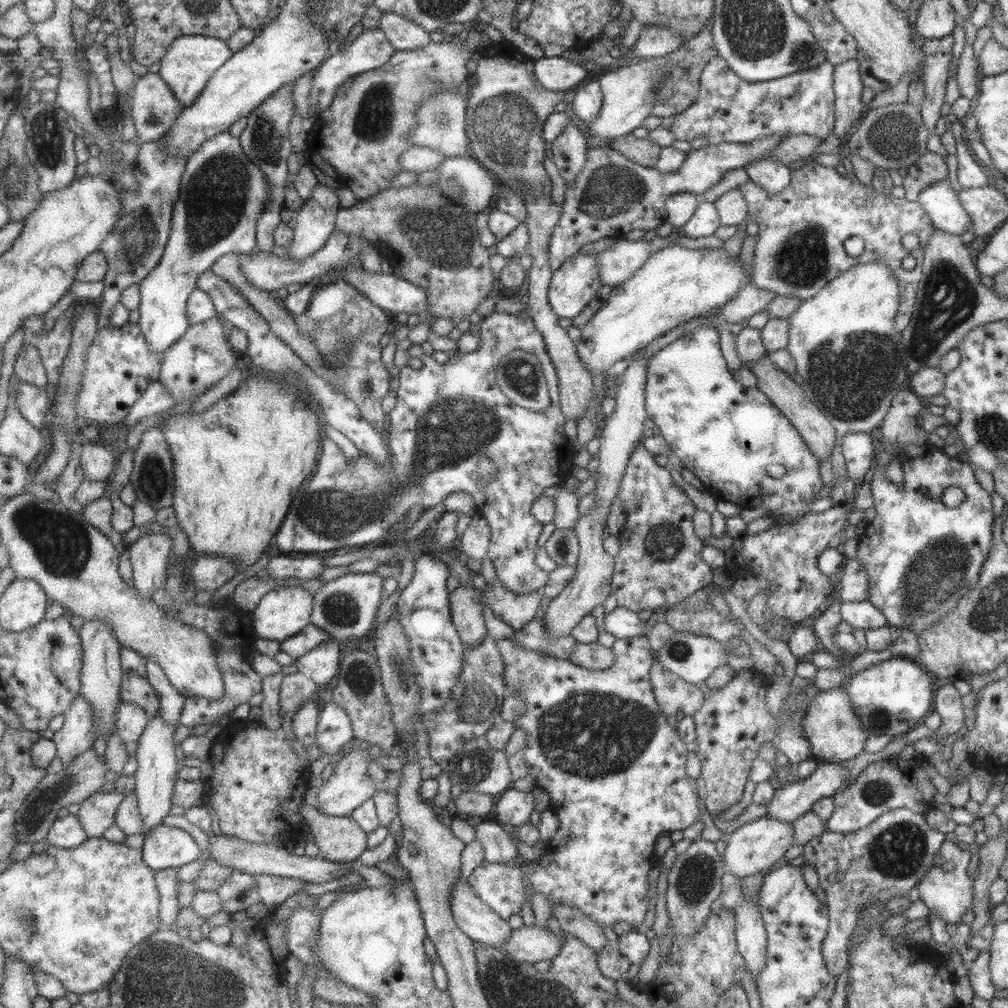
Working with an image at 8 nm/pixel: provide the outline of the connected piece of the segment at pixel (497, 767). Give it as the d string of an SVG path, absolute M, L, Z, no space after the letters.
M485 735L478 736L477 739L463 744L463 748L457 752L455 759L445 763L442 768L443 771L449 772L453 781L452 795L454 797L465 791L498 797L502 792L511 788L513 782L505 754L501 750L489 747Z

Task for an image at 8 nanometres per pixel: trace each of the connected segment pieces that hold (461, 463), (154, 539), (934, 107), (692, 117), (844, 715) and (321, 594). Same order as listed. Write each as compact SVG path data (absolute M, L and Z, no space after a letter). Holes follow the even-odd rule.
M505 312L501 313L491 313L489 316L482 317L479 321L479 331L476 335L480 338L480 345L472 353L456 353L455 356L449 359L449 362L440 364L436 362L431 355L425 354L425 350L421 348L421 344L411 345L409 348L409 354L413 359L418 359L422 362L422 367L413 367L412 365L405 365L401 368L400 374L400 385L396 391L396 407L388 414L389 417L389 427L387 428L387 439L388 445L390 446L391 460L390 467L386 467L384 464L381 464L379 461L376 461L374 458L371 458L365 452L361 451L359 456L356 459L349 459L343 450L330 440L328 437L322 440L322 453L318 460L318 467L316 468L315 474L312 476L312 479L309 481L308 485L304 488L304 491L300 492L297 498L294 500L294 503L291 505L291 510L287 514L286 519L283 521L281 528L276 534L276 544L279 550L286 554L288 552L301 552L310 554L311 552L325 552L325 550L337 550L337 548L345 548L346 546L351 547L368 547L373 542L385 542L389 543L394 538L397 538L397 529L398 526L407 520L407 514L415 508L415 506L421 506L423 510L427 510L437 506L444 502L444 500L455 491L466 492L474 498L474 503L477 506L478 511L481 515L488 520L487 526L490 528L490 541L488 544L488 549L486 552L486 557L493 563L496 577L502 582L502 585L511 592L517 594L523 594L526 592L531 592L537 589L541 589L542 586L545 586L545 583L548 581L548 572L543 571L535 565L533 558L535 556L537 536L541 534L541 528L543 525L537 522L530 513L531 503L542 494L543 489L548 486L559 485L564 482L565 478L573 473L574 466L571 463L571 458L573 457L573 452L570 450L569 440L565 437L563 433L563 426L565 426L566 419L561 414L559 408L559 389L558 389L558 378L555 367L553 363L548 358L546 348L544 345L544 340L539 331L534 327L532 318L528 314L529 319L526 321L521 321L518 315L513 315ZM512 350L521 350L530 353L531 355L537 356L540 360L540 365L542 366L542 372L544 378L546 379L546 386L548 387L548 397L549 397L549 406L541 412L533 412L527 409L523 409L515 405L499 388L499 384L496 383L495 374L496 366L502 356L505 356L508 352ZM487 457L494 464L494 475L492 479L482 485L478 483L478 478L480 478L480 472L478 470L479 459Z
M172 529L168 535L151 532L129 545L134 566L133 585L139 589L143 599L151 601L154 592L164 588L170 576L168 568L172 560L169 556L173 552L173 532Z
M951 35L944 36L943 40L939 38L927 38L923 43L924 59L922 62L922 72L920 79L924 84L924 99L920 104L920 117L923 122L923 127L933 134L935 124L939 119L939 110L943 104L943 95L945 94L945 85L947 78L950 76L950 71L947 67L951 61L951 46L953 44L953 37Z
M716 55L711 57L700 72L699 88L695 100L683 112L674 115L669 126L673 140L690 142L698 136L706 138L707 144L751 143L767 137L787 137L807 135L823 139L831 134L834 124L831 61L823 59L818 65L802 71L792 72L785 77L773 80L747 82L728 68L725 61Z
M843 685L819 691L819 694L806 704L800 720L800 731L801 737L807 740L811 747L810 758L815 762L825 760L828 763L840 763L862 753L866 737L869 735L854 713Z
M347 573L326 581L322 589L314 596L312 624L327 631L336 641L349 641L365 636L376 628L376 618L381 606L381 590L385 578L373 573Z

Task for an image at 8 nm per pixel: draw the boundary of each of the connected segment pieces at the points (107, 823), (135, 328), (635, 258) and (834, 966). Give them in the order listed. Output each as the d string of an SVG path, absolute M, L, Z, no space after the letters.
M98 791L83 801L78 811L79 820L91 837L103 837L110 826L116 824L120 804L127 794Z
M139 322L100 330L88 350L84 388L78 394L77 416L97 426L124 422L151 382L160 380L163 361L163 355L152 351Z
M674 232L665 237L659 237L655 235L651 240L637 240L630 241L628 239L621 238L617 243L611 245L607 249L601 251L599 254L595 254L597 258L597 272L599 272L599 282L603 285L617 286L618 284L623 283L623 281L629 279L636 271L639 271L639 268L643 266L645 260L651 257L651 254L674 244L675 246L680 246L681 248L721 248L723 246L723 240L715 237L714 235L699 237L698 239L687 238L685 235L678 232Z
M895 808L878 816L865 828L845 834L831 832L826 828L819 836L803 844L802 859L814 867L819 879L818 885L826 895L828 923L820 947L825 968L831 976L839 976L848 962L848 938L854 932L860 908L871 903L885 903L891 897L907 897L908 891L917 888L920 878L945 839L943 833L931 829L925 823L924 815L911 812L908 808Z

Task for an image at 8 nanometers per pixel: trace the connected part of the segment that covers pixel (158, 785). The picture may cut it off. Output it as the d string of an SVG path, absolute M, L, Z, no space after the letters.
M158 712L155 718L148 722L136 752L138 767L134 774L135 789L140 804L140 813L145 821L144 836L153 828L163 825L161 820L173 810L174 792L180 779L175 732L177 732L177 727L165 720Z

